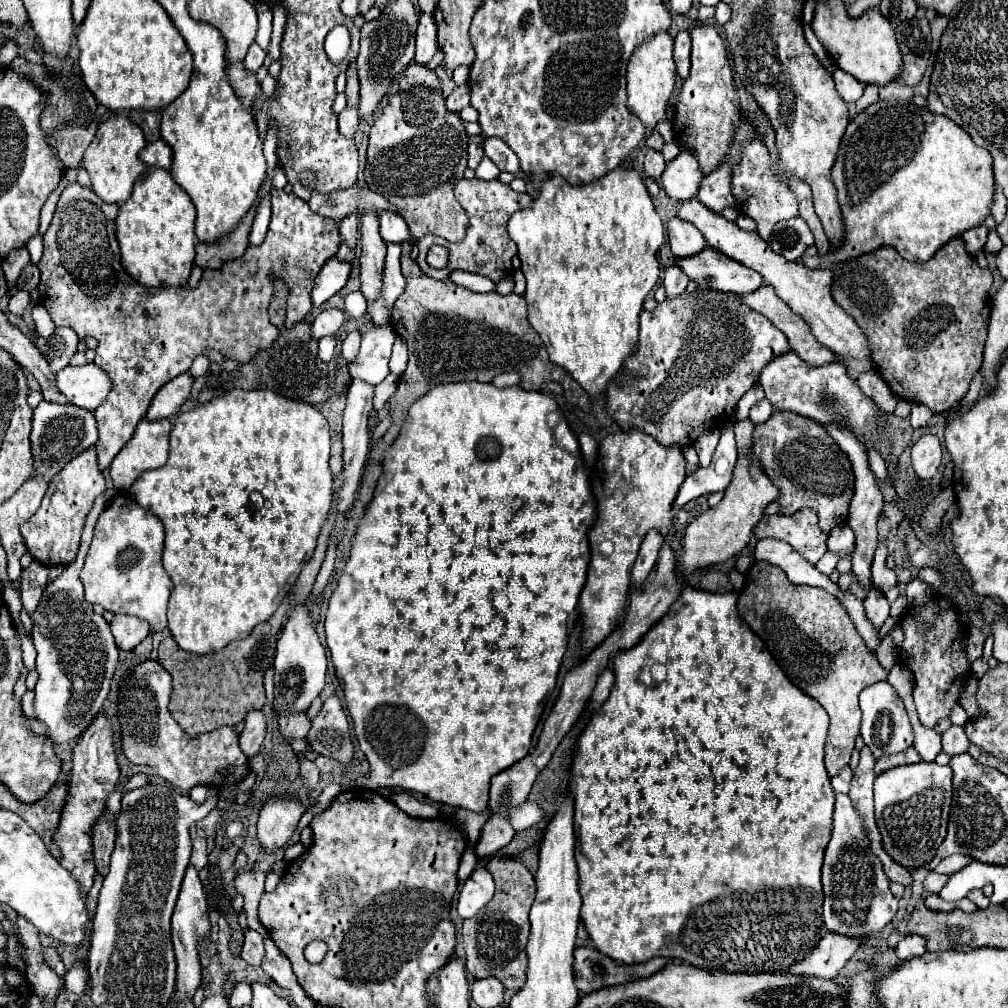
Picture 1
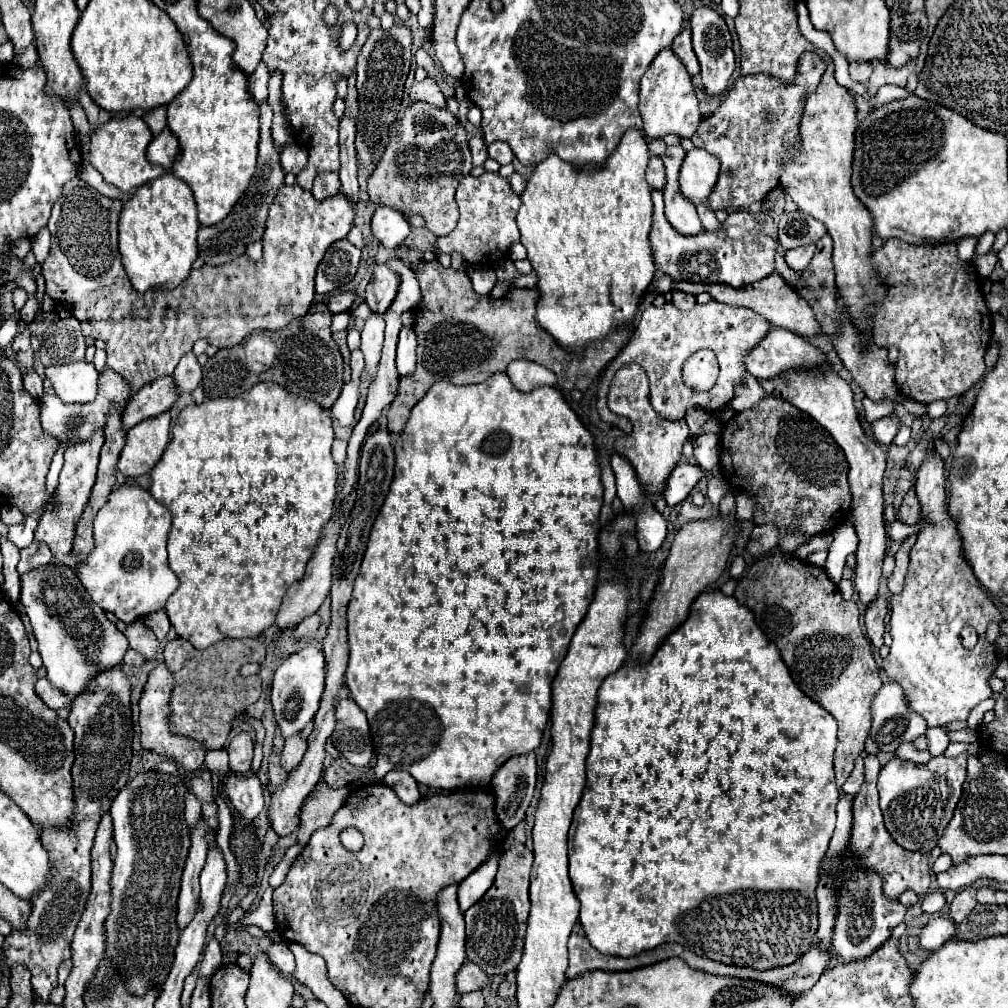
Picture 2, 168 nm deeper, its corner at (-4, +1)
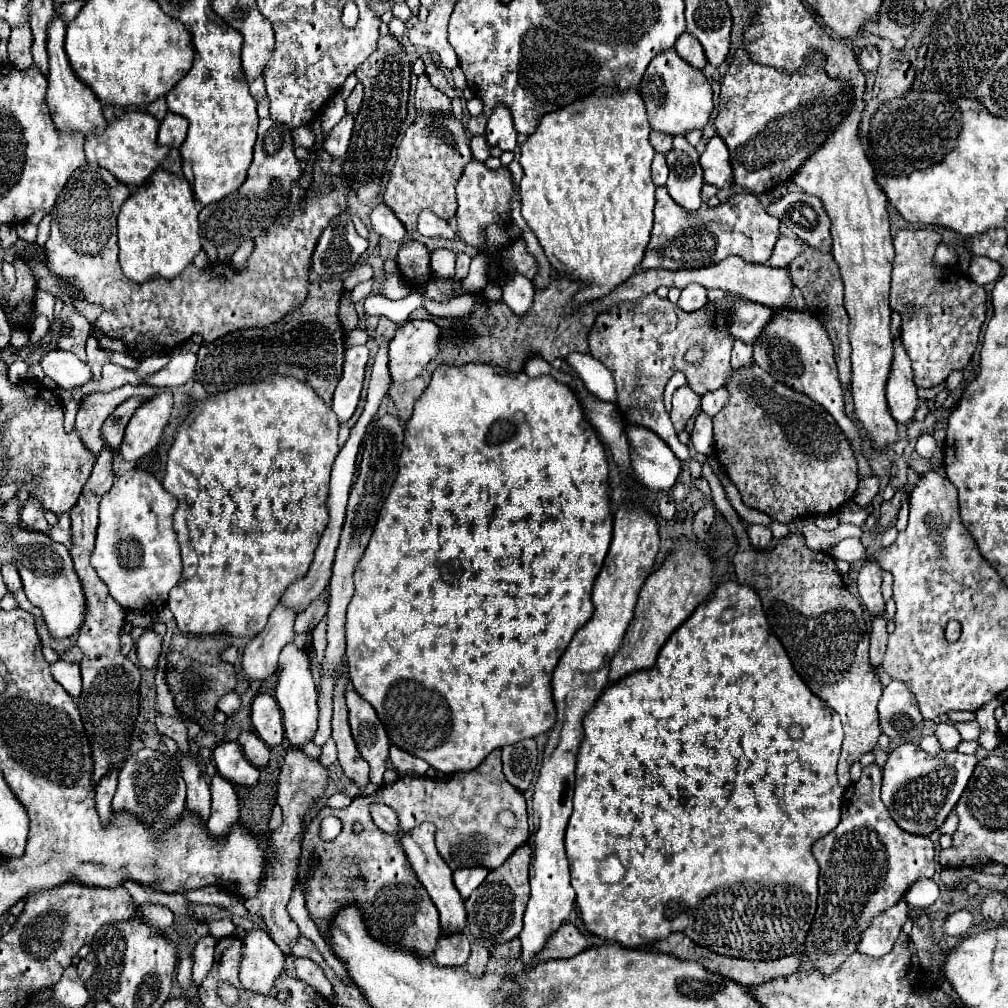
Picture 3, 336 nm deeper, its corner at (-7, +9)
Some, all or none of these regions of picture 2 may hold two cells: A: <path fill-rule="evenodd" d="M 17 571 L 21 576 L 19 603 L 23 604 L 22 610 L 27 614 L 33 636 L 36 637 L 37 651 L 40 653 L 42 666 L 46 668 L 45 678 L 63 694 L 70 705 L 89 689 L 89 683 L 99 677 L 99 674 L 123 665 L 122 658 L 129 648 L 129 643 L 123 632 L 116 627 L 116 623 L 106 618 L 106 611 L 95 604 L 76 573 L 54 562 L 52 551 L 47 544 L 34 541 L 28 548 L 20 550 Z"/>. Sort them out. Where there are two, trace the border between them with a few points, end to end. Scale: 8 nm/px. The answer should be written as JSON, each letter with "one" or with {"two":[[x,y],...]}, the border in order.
{"A":{"two":[[53,562],[28,572],[21,577]]}}

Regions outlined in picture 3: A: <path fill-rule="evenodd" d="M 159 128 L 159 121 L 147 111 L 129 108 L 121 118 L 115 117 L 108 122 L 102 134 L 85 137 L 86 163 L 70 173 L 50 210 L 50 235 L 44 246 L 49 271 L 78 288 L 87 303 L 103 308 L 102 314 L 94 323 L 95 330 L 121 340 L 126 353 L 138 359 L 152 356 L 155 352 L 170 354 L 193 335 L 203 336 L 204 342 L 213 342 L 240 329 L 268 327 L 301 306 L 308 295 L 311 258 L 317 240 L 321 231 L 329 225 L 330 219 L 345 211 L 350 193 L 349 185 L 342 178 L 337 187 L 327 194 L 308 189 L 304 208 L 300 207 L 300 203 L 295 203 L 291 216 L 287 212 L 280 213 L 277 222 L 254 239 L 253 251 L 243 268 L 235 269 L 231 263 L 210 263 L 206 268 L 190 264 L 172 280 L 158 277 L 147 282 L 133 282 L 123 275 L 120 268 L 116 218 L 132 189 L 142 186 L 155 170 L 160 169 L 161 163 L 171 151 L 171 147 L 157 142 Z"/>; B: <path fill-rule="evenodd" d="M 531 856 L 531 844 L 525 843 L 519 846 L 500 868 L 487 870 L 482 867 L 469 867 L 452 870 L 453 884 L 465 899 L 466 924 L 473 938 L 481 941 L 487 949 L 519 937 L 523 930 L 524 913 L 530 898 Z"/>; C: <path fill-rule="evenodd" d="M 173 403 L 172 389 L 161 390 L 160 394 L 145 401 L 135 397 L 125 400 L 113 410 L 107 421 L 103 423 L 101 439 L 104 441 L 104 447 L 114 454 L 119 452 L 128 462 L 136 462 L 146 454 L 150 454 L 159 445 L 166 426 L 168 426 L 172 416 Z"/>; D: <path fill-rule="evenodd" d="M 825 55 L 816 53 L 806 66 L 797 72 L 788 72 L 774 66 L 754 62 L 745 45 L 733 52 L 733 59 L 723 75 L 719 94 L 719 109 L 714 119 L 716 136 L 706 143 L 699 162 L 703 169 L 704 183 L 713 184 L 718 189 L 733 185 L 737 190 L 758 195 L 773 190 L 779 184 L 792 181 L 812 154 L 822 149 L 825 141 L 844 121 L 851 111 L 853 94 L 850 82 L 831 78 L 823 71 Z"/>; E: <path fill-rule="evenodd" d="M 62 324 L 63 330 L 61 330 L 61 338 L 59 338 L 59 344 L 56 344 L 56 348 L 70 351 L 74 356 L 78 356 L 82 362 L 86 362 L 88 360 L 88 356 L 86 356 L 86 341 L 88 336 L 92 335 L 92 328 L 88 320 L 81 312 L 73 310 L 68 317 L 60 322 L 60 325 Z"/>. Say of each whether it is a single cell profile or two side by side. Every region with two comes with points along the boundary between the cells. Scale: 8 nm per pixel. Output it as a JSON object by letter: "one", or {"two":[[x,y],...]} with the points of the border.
{"A":{"two":[[86,163],[96,163],[105,167],[122,183],[132,188]]},"B":{"two":[[490,870],[482,882],[465,900]]},"C":{"two":[[144,401],[130,416],[118,451]]},"D":{"two":[[717,135],[723,140],[729,152],[733,184]]},"E":"one"}

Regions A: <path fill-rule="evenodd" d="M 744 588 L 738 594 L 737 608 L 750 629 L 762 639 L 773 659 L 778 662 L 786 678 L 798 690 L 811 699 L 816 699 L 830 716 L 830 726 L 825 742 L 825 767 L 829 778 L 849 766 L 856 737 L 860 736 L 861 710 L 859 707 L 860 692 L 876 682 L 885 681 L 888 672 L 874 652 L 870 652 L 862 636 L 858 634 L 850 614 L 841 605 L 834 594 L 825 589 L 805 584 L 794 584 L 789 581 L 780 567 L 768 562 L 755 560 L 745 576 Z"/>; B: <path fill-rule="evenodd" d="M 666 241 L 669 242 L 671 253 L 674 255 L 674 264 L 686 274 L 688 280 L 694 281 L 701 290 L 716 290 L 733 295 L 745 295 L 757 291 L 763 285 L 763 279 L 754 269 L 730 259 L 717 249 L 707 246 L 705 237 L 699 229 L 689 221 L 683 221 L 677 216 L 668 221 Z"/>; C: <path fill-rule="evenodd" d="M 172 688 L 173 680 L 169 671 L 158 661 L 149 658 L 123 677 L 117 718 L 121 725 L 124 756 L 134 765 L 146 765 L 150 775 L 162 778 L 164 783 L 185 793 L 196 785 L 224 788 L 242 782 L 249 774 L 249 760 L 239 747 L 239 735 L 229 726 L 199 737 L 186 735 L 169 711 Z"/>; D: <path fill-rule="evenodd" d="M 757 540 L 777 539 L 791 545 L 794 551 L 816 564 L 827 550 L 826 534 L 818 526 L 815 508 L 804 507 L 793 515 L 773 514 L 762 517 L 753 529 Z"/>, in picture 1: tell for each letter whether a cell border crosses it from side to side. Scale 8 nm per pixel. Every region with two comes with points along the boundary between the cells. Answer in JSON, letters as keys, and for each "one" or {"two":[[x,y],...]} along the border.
{"A":"one","B":{"two":[[707,246],[704,246],[695,254],[675,258]]},"C":"one","D":"one"}

